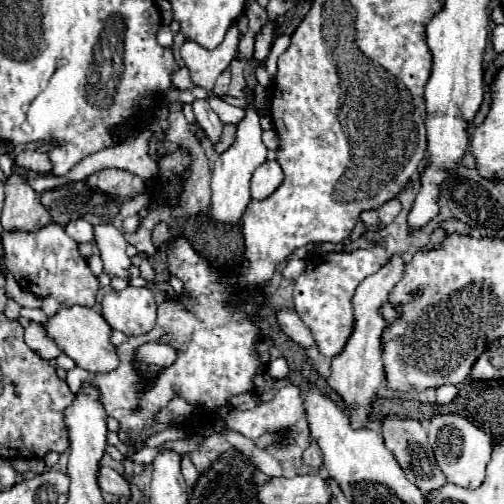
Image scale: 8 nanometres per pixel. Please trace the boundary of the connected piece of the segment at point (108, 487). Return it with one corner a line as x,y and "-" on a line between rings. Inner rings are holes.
101,468
99,470
99,486
103,492
109,492
109,494
115,494
121,502
127,502
131,498
131,486
129,482
119,474
115,472
113,468

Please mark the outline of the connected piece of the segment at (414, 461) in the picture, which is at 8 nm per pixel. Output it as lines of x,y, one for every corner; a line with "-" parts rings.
385,416
381,420
381,430
383,430
385,446
393,452
393,456
399,462
399,466
403,468
407,480
411,480
417,488
421,488
421,492
437,490
437,488
441,488
447,482
445,476
443,476
443,472
437,468
433,450
431,450
429,442
427,442
427,432
419,424
419,420
399,418
399,416

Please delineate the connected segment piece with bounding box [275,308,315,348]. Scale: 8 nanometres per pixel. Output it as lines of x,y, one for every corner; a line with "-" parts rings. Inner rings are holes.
281,308
281,310
275,312
275,318
277,318
279,328
281,328
291,340
295,340
297,344
301,344
303,348
309,348
309,346
315,344
315,340
313,340
313,336
311,336
311,330
299,320
299,316
297,316
293,310

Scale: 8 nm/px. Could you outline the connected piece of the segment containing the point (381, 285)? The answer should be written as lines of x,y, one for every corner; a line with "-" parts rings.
393,254
381,270
377,270
375,274
371,274
369,278
365,278
359,284
359,288
353,296
353,308
355,308
353,334
347,340
343,352
339,356
335,356
331,362
331,374
327,378
327,384
351,406
351,408
347,408
345,414
349,416
349,422
353,424
353,428
367,428
373,422
371,408
377,398
377,390
383,382
381,332
383,332
385,320
381,320
381,306
387,302
387,296
393,290
393,286
401,280
403,270
405,270
403,258
399,254

